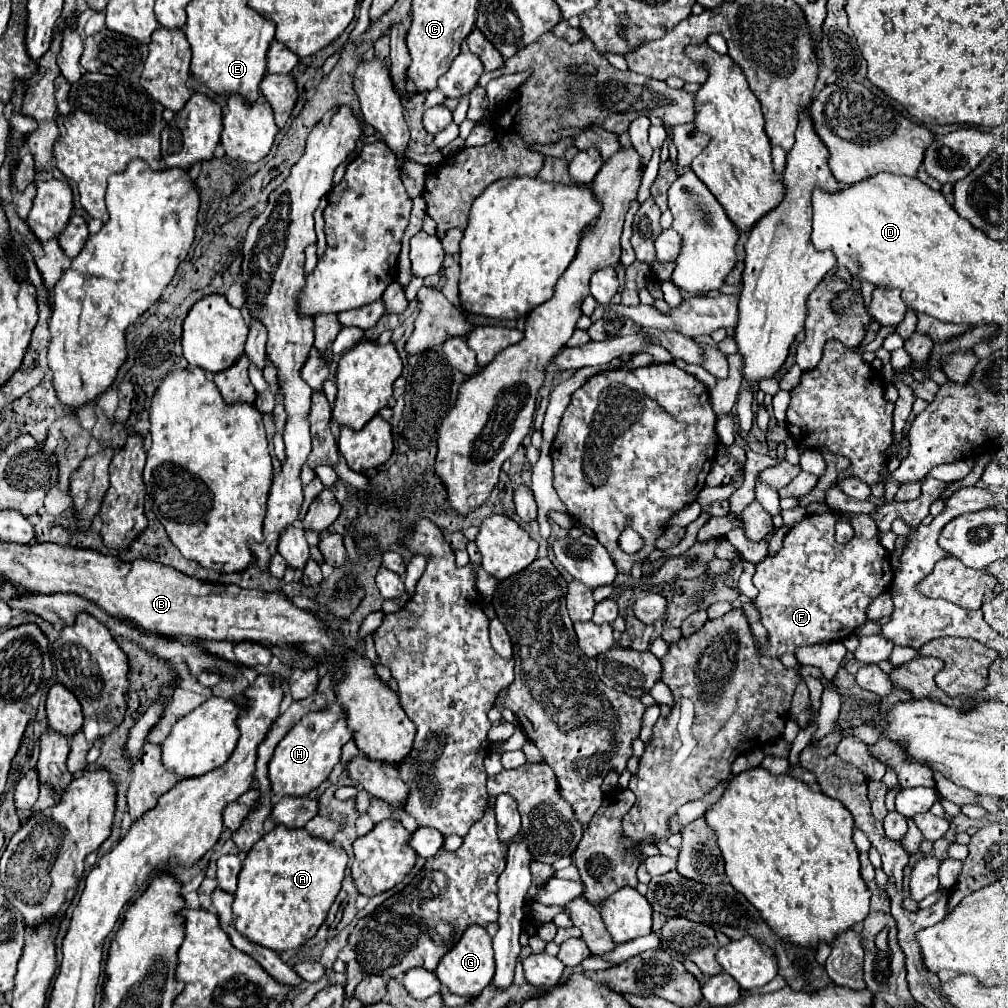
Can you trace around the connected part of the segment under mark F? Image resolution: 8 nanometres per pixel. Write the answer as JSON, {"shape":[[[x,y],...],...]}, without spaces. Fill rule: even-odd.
{"shape":[[[831,510],[825,514],[807,514],[787,532],[779,554],[773,558],[765,558],[757,564],[753,584],[759,590],[759,594],[751,604],[759,610],[761,624],[767,630],[765,642],[755,640],[759,654],[765,654],[765,658],[781,658],[783,654],[795,654],[795,650],[801,646],[817,646],[849,638],[861,624],[867,622],[869,604],[891,588],[895,572],[887,558],[887,550],[879,542],[877,522],[869,514],[845,516],[855,530],[855,536],[847,544],[839,544],[835,540],[839,512]]]}

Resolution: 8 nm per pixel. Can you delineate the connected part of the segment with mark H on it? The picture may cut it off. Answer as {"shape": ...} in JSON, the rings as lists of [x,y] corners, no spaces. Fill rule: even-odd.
{"shape":[[[325,708],[321,712],[303,716],[273,752],[273,758],[269,762],[271,792],[275,796],[309,796],[329,778],[333,766],[341,758],[343,744],[351,738],[353,732],[347,728],[343,712],[331,712]]]}

